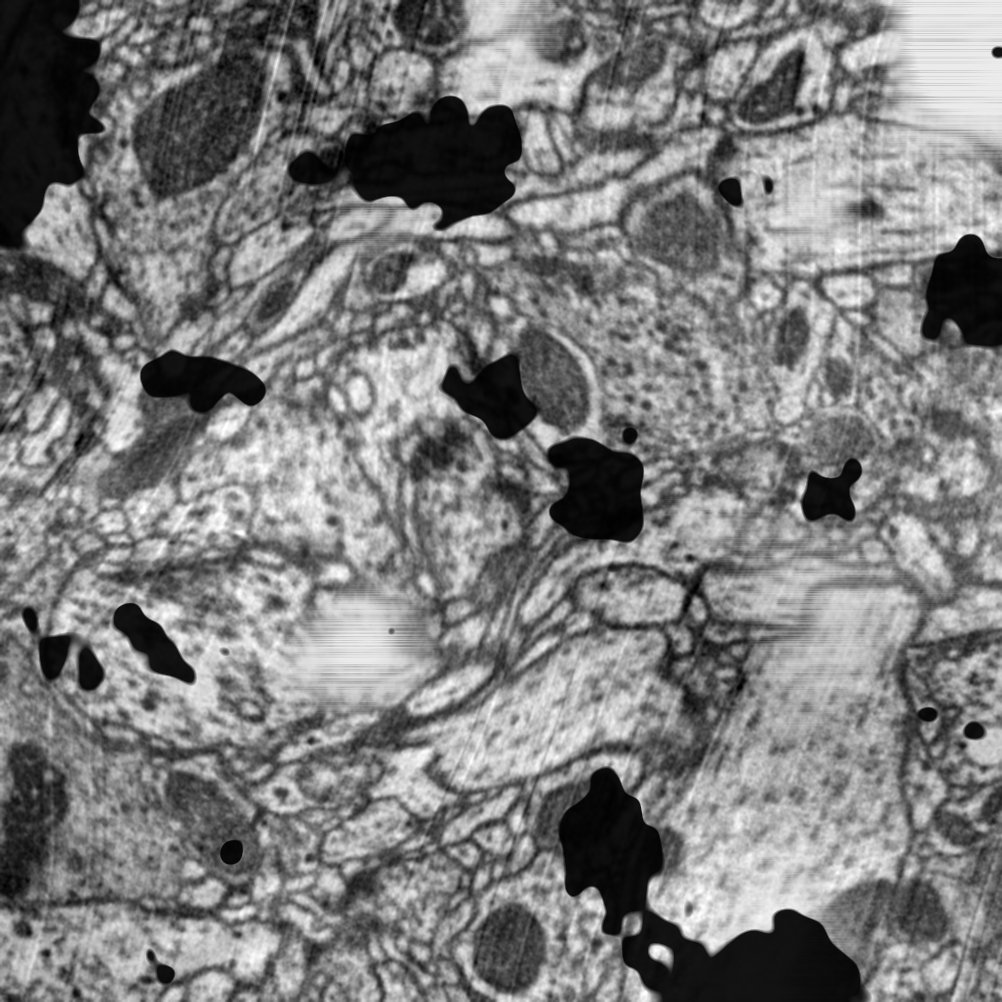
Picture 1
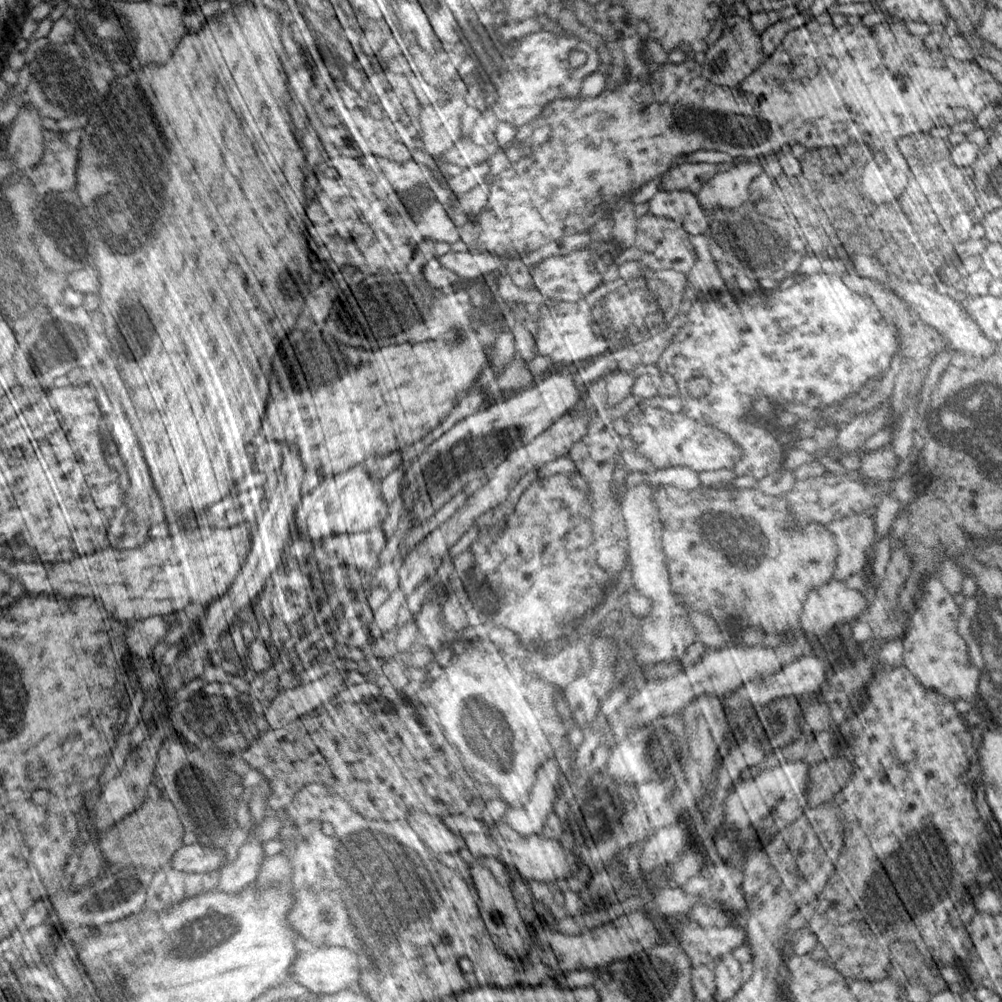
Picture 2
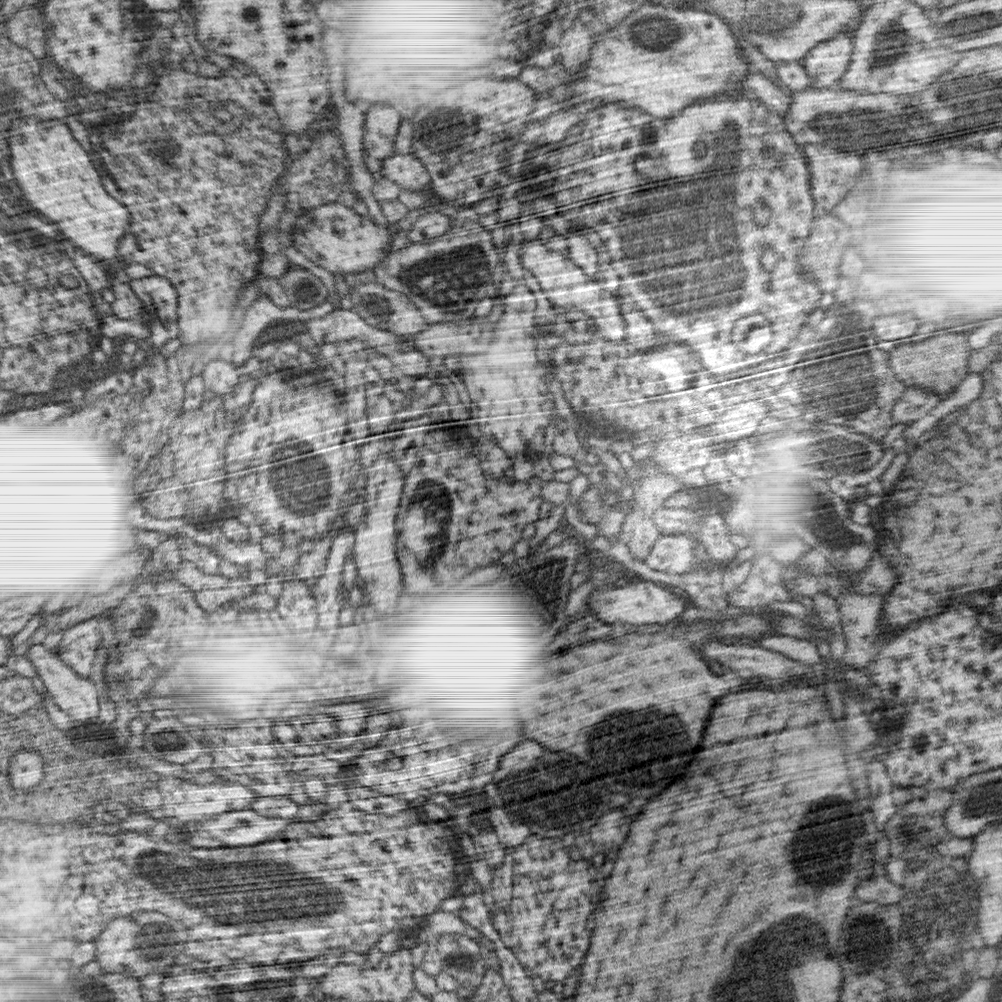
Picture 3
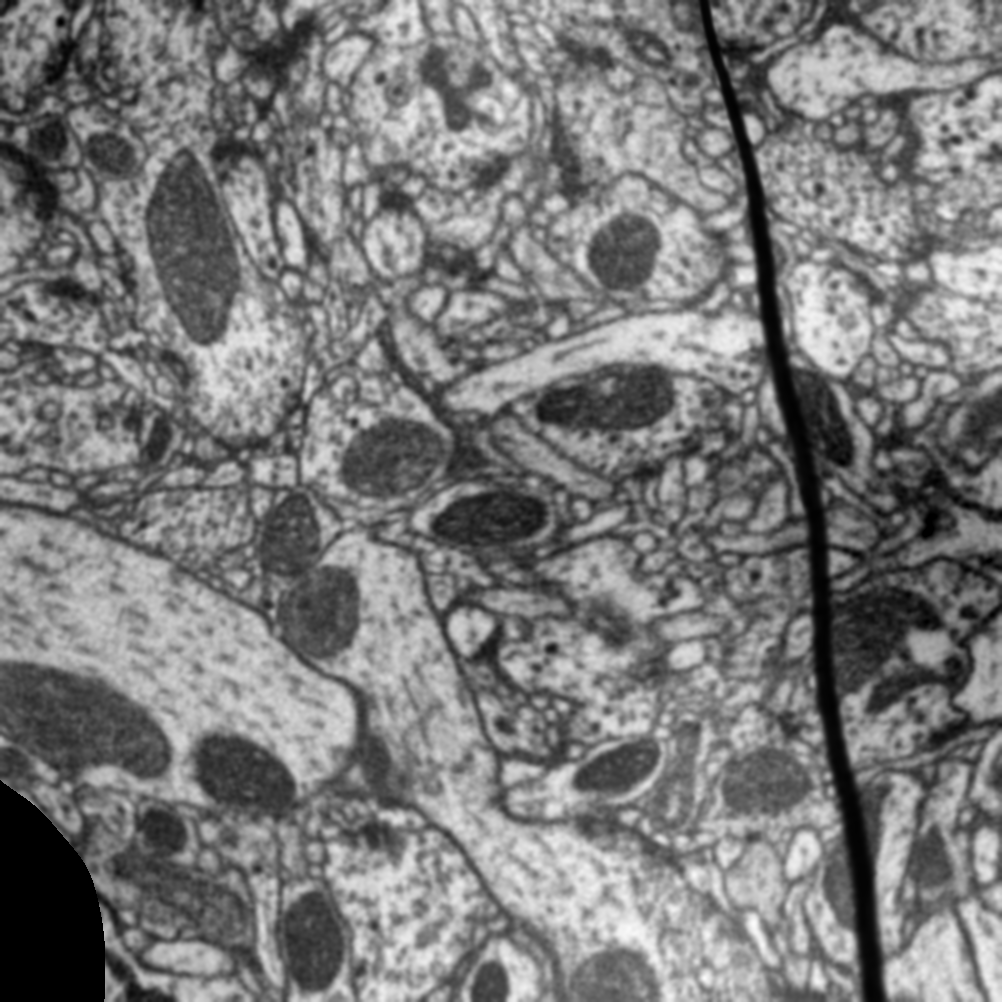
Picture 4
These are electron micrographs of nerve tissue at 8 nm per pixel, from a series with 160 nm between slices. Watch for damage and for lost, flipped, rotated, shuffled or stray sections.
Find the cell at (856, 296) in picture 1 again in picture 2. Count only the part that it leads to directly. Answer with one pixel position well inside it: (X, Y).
(191, 857)

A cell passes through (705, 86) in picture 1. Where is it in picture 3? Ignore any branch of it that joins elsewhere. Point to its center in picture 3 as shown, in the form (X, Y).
(824, 65)

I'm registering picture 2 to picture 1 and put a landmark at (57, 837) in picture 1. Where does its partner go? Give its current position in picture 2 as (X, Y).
(893, 189)

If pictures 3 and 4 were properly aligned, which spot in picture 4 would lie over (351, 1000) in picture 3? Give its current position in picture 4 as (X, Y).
(115, 305)

